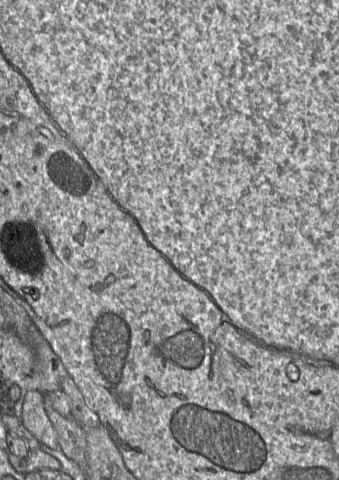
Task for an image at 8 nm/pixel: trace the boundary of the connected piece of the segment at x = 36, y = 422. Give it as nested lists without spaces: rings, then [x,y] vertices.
[[[37,390],[26,393],[21,422],[41,444],[51,449],[58,449],[57,433],[46,413],[44,397],[45,395]]]

